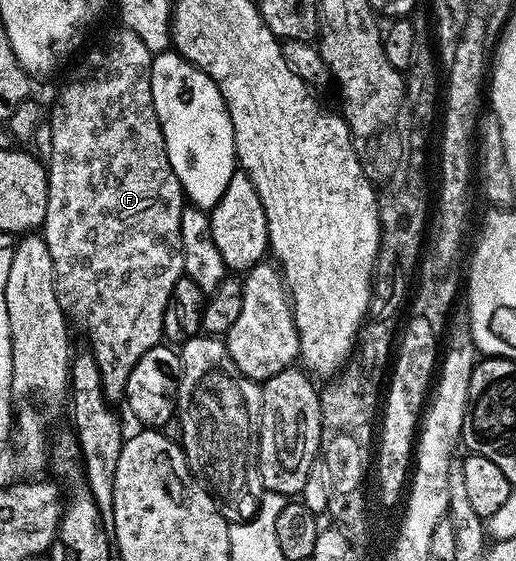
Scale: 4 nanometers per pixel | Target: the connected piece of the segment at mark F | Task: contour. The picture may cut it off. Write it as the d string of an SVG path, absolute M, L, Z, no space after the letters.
M118 29L100 47L95 47L83 59L79 67L79 76L55 99L55 108L49 111L49 122L52 127L53 155L45 163L47 169L47 208L41 234L49 249L49 257L53 257L53 273L55 274L55 292L63 314L72 324L83 330L87 338L86 346L91 356L97 361L97 369L101 369L101 385L105 397L112 401L122 400L127 393L129 373L133 373L133 365L141 361L149 349L160 346L163 339L163 314L169 305L169 297L173 293L173 285L184 278L183 242L181 241L181 213L185 206L183 186L177 181L177 173L173 173L173 165L169 165L169 157L165 149L165 137L159 124L159 118L153 105L151 92L151 61L153 52L147 48L145 41L126 29Z

